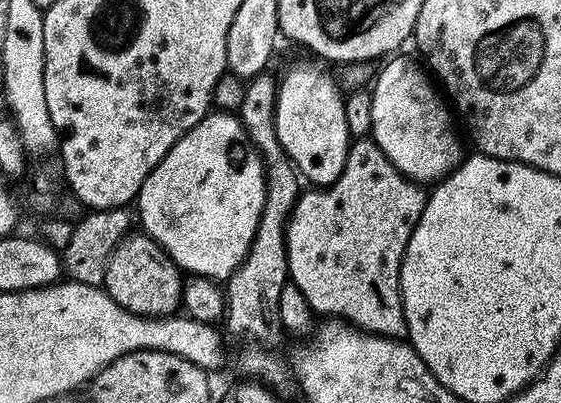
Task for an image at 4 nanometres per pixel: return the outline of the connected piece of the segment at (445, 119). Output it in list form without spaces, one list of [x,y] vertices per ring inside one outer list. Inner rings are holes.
[[[401,54],[394,55],[381,64],[383,66],[371,84],[371,139],[402,174],[429,186],[444,180],[461,163],[463,151],[461,152],[461,140],[453,129],[455,116],[446,97],[427,75],[426,69],[418,64],[413,60],[404,60]]]

